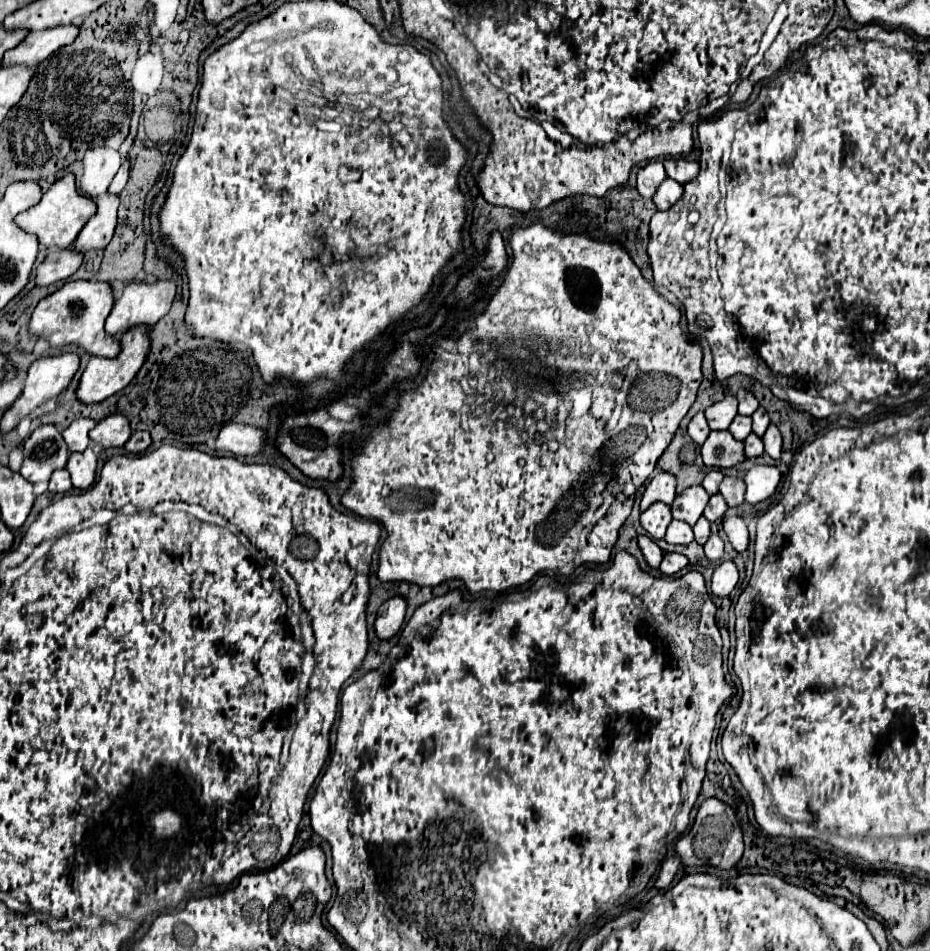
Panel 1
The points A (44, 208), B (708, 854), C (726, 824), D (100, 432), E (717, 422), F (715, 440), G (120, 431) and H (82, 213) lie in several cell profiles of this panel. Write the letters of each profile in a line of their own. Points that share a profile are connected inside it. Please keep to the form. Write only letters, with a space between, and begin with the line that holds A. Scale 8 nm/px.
A H
B C
D G
E
F

